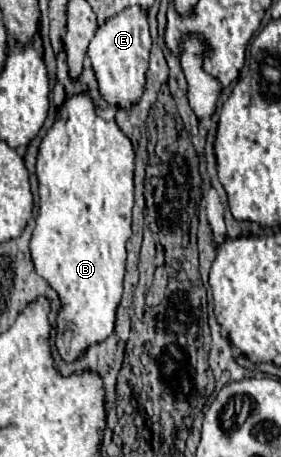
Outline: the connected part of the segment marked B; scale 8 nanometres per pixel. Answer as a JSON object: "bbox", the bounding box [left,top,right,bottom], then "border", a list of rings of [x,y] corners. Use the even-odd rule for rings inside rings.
{"bbox":[30,94,134,362],"border":[[[80,94],[80,96],[72,96],[68,98],[60,112],[58,118],[54,122],[54,126],[48,130],[48,134],[44,136],[42,144],[40,144],[40,152],[38,152],[38,164],[36,164],[36,176],[38,176],[38,194],[40,194],[40,210],[38,210],[38,218],[36,218],[36,228],[32,232],[32,242],[30,242],[30,254],[32,254],[32,262],[34,262],[34,270],[40,278],[46,280],[46,284],[58,294],[60,298],[60,312],[58,312],[58,320],[70,320],[68,328],[64,332],[60,332],[60,342],[56,342],[58,352],[62,356],[64,362],[76,362],[78,358],[82,358],[82,350],[86,350],[86,346],[96,346],[98,342],[102,342],[102,338],[108,338],[114,332],[114,322],[116,322],[116,310],[122,298],[122,282],[124,282],[124,266],[126,266],[126,242],[132,234],[130,224],[132,224],[132,206],[134,206],[134,182],[132,182],[132,174],[134,174],[134,150],[130,140],[118,130],[114,120],[104,120],[96,114],[92,100],[88,98],[88,94]]]}

